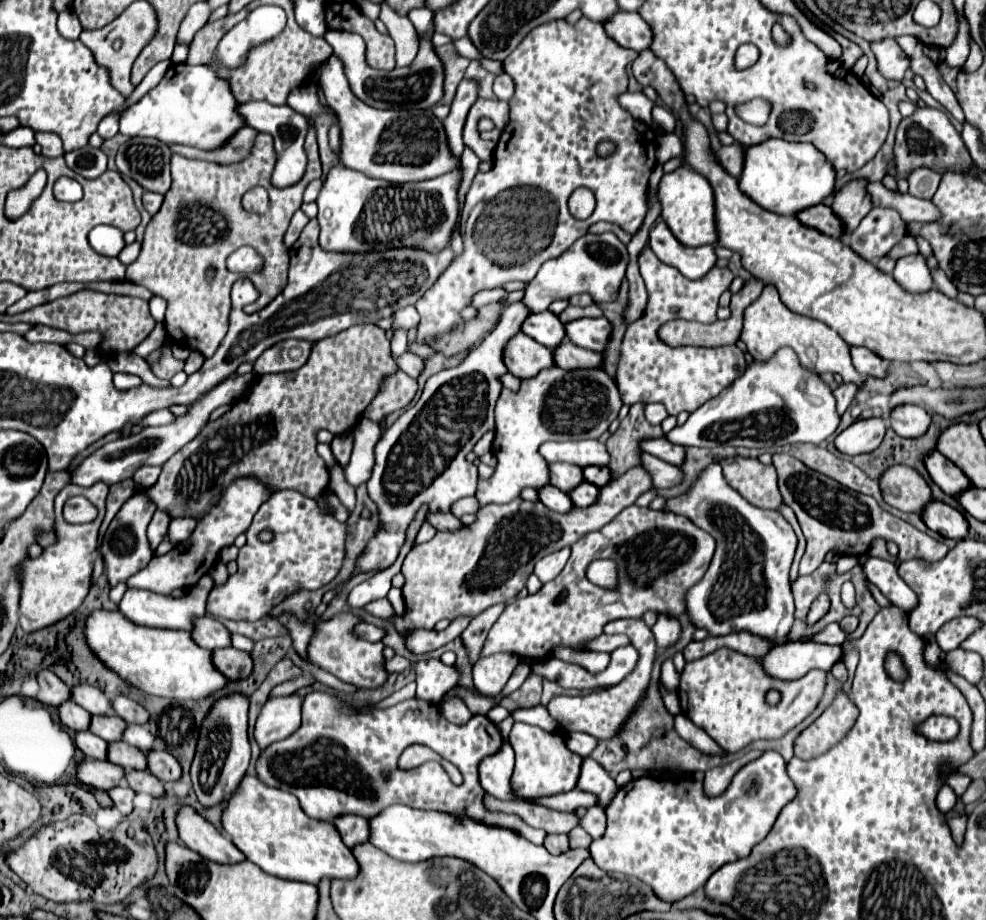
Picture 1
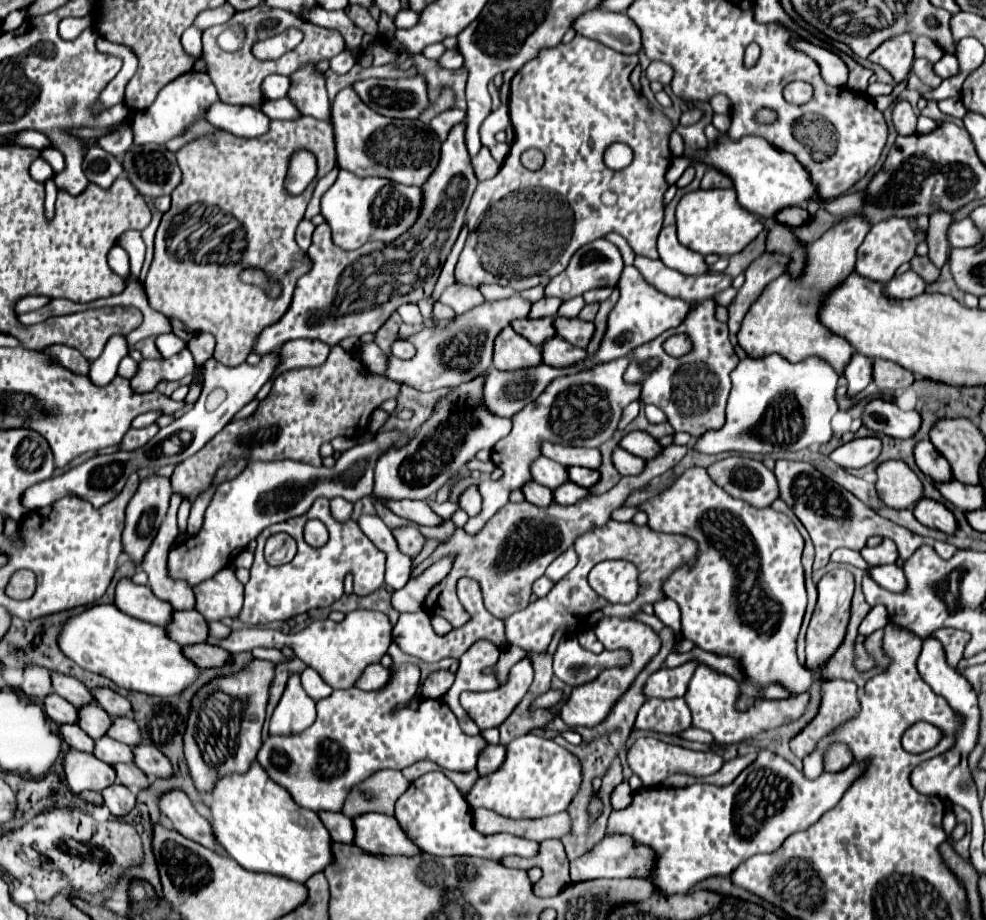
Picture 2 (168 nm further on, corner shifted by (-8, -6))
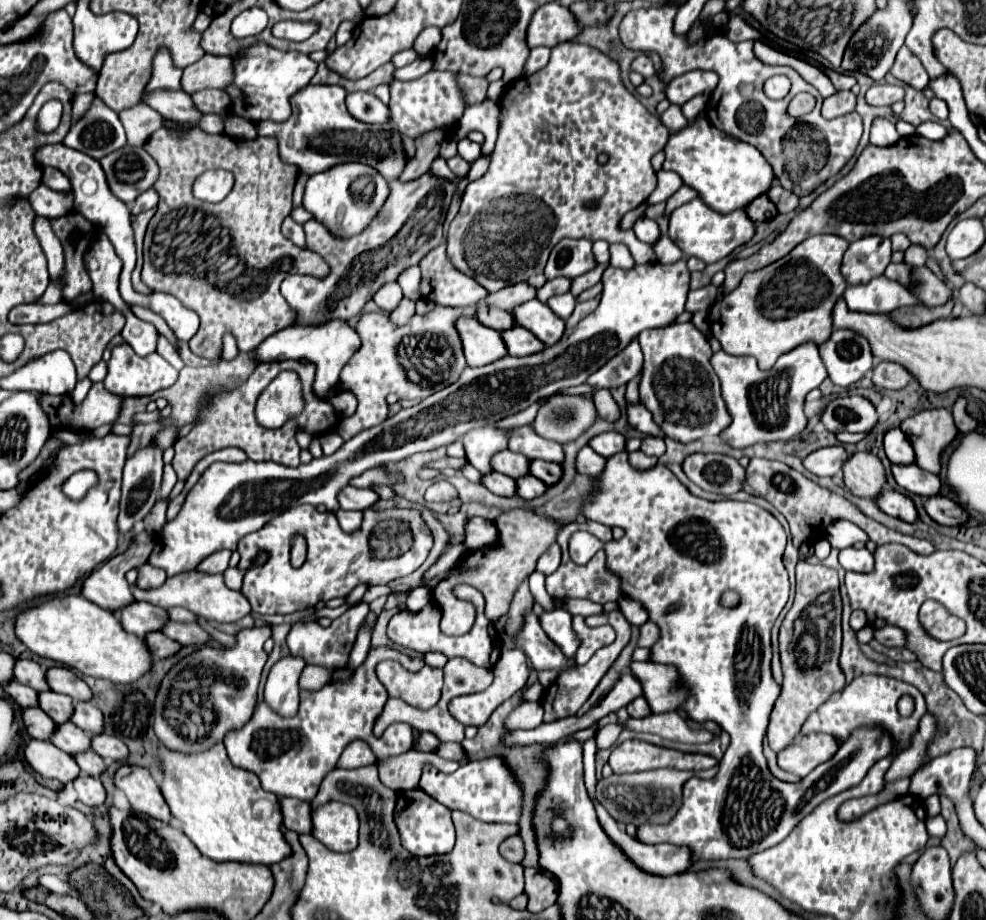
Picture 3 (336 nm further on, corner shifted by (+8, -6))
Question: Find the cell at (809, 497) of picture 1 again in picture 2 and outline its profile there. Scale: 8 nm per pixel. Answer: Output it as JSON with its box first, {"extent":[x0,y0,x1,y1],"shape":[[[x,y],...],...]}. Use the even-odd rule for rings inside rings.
{"extent":[774,459,956,571],"shape":[[[778,459],[776,467],[774,467],[774,475],[778,479],[780,499],[784,499],[788,503],[788,507],[794,511],[794,515],[800,519],[800,523],[808,529],[808,533],[812,537],[812,543],[816,547],[816,559],[814,559],[814,567],[812,567],[814,571],[826,567],[828,561],[830,561],[832,551],[836,551],[840,547],[848,547],[848,549],[854,549],[854,551],[864,549],[866,541],[872,535],[880,535],[880,537],[892,539],[896,543],[898,553],[900,553],[900,557],[904,561],[922,545],[934,547],[934,551],[942,559],[950,559],[954,555],[954,551],[956,551],[954,545],[948,545],[948,543],[942,543],[942,541],[934,541],[930,537],[920,537],[920,535],[908,531],[906,527],[900,527],[900,525],[892,523],[890,519],[880,517],[874,509],[864,505],[858,497],[854,497],[844,487],[840,487],[834,481],[830,481],[828,477],[824,477],[810,463]]]}

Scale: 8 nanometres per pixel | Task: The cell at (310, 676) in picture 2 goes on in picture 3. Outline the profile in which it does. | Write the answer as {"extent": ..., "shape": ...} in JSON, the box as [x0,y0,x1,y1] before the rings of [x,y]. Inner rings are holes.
{"extent":[300,665,332,689],"shape":[[[306,665],[300,675],[300,687],[302,689],[322,689],[332,679],[332,669],[318,667],[318,665]]]}

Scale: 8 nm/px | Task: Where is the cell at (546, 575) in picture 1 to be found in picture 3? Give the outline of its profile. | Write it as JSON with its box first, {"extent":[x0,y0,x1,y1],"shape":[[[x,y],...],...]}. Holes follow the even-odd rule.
{"extent":[536,543,560,575],"shape":[[[552,543],[552,545],[544,551],[544,555],[540,555],[538,565],[536,565],[536,571],[544,573],[544,575],[550,575],[550,573],[554,573],[554,569],[556,569],[558,565],[560,565],[560,545]]]}

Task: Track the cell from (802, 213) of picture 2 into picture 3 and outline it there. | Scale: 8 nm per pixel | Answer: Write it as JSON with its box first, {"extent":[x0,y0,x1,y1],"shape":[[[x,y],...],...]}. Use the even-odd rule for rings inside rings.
{"extent":[744,195,778,223],"shape":[[[766,195],[756,197],[756,201],[748,203],[748,207],[746,207],[744,211],[746,211],[746,215],[748,215],[754,223],[768,221],[768,219],[772,219],[772,217],[778,213],[778,211],[776,211],[776,207],[772,205],[772,201],[768,201],[768,197],[766,197]]]}

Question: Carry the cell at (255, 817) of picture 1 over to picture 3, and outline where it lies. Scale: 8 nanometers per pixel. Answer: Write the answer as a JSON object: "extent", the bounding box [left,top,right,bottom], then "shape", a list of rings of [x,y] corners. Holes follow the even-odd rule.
{"extent":[160,741,288,865],"shape":[[[220,741],[206,751],[192,755],[162,747],[162,775],[164,779],[160,783],[160,791],[170,807],[170,813],[202,855],[214,861],[240,861],[240,863],[262,863],[262,865],[272,865],[288,857],[288,843],[284,843],[284,837],[280,833],[282,817],[276,795],[266,793],[260,787],[260,781],[254,773],[234,767],[228,761],[226,749]]]}

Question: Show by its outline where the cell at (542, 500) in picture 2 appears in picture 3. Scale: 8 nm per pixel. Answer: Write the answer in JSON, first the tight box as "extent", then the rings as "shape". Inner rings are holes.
{"extent":[482,471,516,497],"shape":[[[496,471],[482,475],[482,485],[488,491],[492,491],[496,495],[502,495],[502,497],[516,495],[516,481],[510,479],[510,477],[504,477],[502,473],[496,473]]]}

